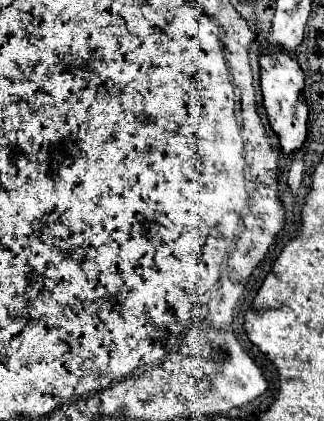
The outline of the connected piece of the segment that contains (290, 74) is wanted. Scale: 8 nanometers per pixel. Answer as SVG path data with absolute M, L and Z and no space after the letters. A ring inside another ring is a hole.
M270 49L260 55L260 87L264 95L264 109L268 115L268 121L276 135L280 137L280 147L284 153L292 153L302 147L306 139L306 121L308 121L308 105L302 97L304 89L304 73L300 69L298 59L292 53L286 53L282 49ZM272 59L278 61L276 67L272 67Z

